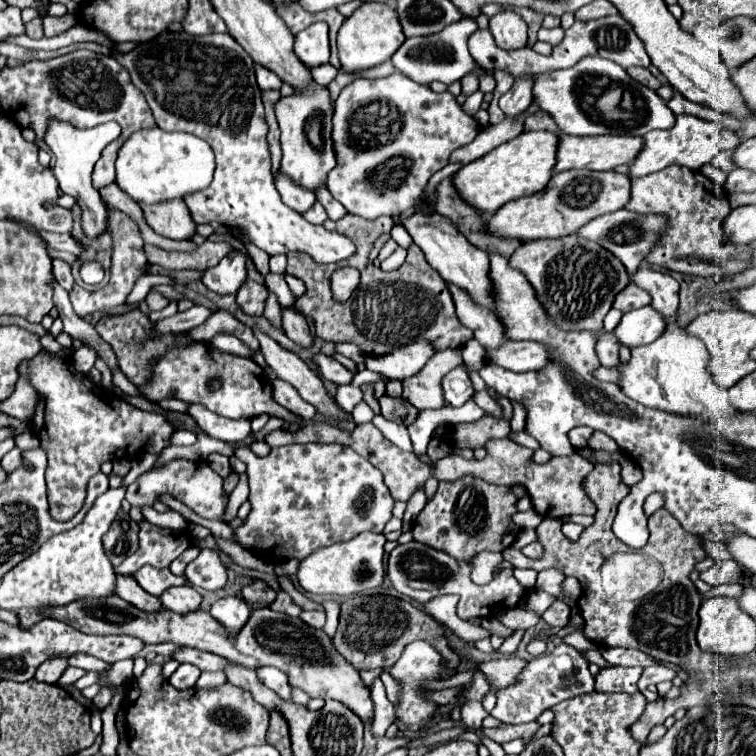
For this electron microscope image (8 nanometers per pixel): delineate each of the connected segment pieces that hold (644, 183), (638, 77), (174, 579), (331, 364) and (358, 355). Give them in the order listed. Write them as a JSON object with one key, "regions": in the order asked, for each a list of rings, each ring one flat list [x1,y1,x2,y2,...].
{"regions":[[[670,166,656,174,640,176,632,180,632,196,626,208,636,214,662,214,668,224,672,224,664,228,664,240,644,258,650,264,704,278,738,274,752,266,752,248,746,244,730,244,722,230,722,220,732,210,726,190,712,184,700,172,692,172,684,166]],[[628,68,626,70,636,82,640,82,640,84,644,84,644,86,648,86,648,88,652,88,652,90,658,90,662,84,660,84,660,80,658,78,654,78,652,74,650,74,650,70,648,68]],[[144,566,136,572,136,582,152,596,160,596,164,594,164,590,172,588,172,586,184,586,186,578,184,576,174,576,168,568,160,570,154,566]],[[318,354,316,358,316,364,320,366,320,374,338,384,338,386,344,386,344,384,352,384,352,378,354,378,354,372,350,372,346,366,342,366,340,362,336,362,332,356,324,356,324,354]],[[344,342,344,344,334,344,334,348,336,348,336,352,338,354,344,354,346,358,350,358,350,360,354,360,356,364,364,364,364,356,362,356,362,352,360,352,360,348,356,346,356,344,350,344,350,342]]]}

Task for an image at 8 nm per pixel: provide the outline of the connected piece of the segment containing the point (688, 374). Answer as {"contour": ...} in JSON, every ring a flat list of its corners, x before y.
{"contour":[[636,270,632,282,636,282,652,296,650,306,656,312,664,314,666,328,662,336,652,344,632,348,632,358,628,364,618,364,618,370,622,372,622,392,648,408,658,408,674,414,692,414,704,418,706,422,734,416,736,410,728,402,728,392,718,390,718,386,706,372,706,364,710,358,706,346,678,326,678,282,670,274,656,270]]}

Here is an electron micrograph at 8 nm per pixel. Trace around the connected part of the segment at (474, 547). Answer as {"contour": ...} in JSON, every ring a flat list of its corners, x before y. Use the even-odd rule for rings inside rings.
{"contour":[[474,476,456,482,440,482,434,498,418,514,412,536,416,542,456,556,456,560,472,560,482,550,502,552,510,548,520,532,520,526,512,522,512,516,518,512,516,502,518,498,512,488,496,488]]}

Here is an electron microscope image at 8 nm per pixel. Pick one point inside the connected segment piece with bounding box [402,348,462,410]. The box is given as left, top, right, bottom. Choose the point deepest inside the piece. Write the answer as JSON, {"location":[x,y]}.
{"location":[423,390]}

